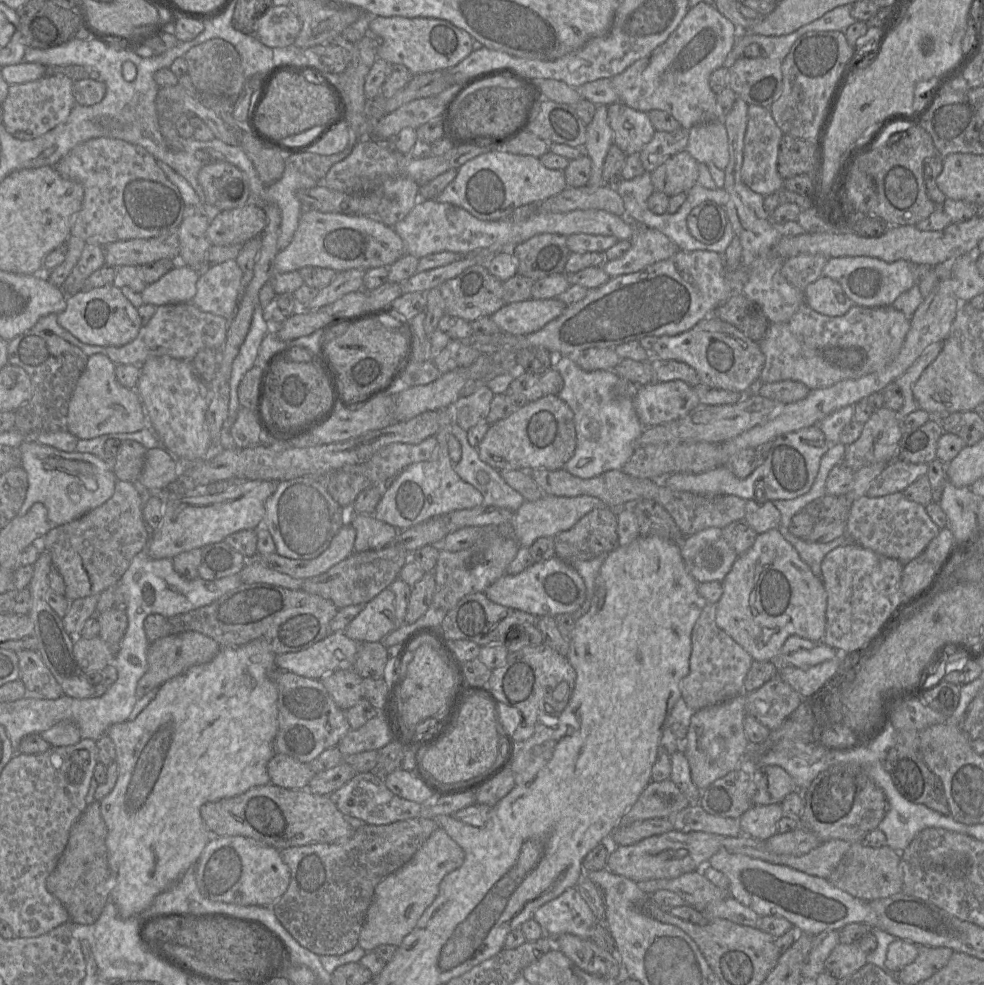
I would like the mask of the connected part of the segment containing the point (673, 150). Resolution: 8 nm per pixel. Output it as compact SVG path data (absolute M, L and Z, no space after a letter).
M680 127L673 132L656 131L651 141L639 152L645 172L651 173L665 160L686 149L689 129Z

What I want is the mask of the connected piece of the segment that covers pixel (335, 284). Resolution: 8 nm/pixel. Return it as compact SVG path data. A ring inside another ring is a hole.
M352 268L337 272L334 279L326 287L318 290L317 295L302 308L308 311L316 310L331 304L342 296L361 290L366 270Z

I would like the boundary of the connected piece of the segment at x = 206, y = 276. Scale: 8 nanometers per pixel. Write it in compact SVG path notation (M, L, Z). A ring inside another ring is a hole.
M236 260L205 268L191 303L204 312L232 319L242 297L242 274Z

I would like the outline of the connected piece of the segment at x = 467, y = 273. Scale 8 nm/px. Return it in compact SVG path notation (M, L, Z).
M477 263L439 286L445 303L445 313L468 322L490 317L505 305L502 285L503 282L490 274L485 263Z

